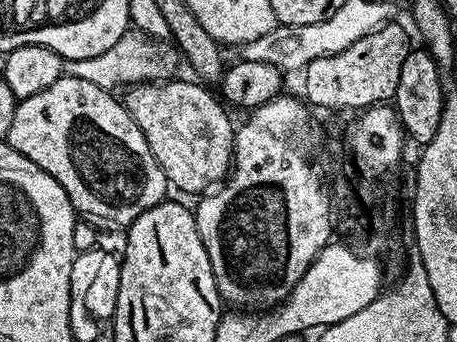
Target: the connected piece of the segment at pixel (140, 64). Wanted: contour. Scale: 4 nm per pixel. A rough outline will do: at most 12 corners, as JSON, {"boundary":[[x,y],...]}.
{"boundary":[[129,31],[94,59],[65,61],[64,72],[112,91],[163,83],[178,53]]}

